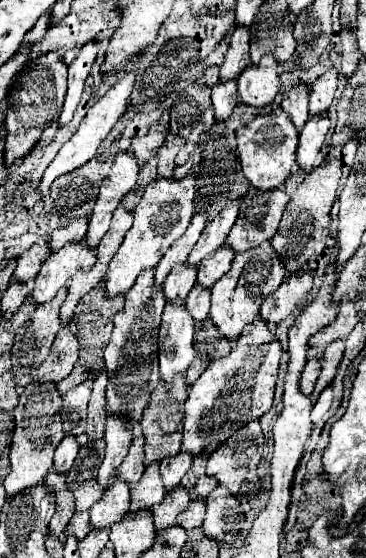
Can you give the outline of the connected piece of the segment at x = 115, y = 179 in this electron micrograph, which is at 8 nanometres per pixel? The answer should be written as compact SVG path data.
M123 150L115 156L115 162L113 162L109 174L101 182L99 198L89 216L89 230L85 236L89 246L95 248L101 242L101 238L105 236L105 232L109 230L111 216L113 216L115 208L119 206L119 202L125 198L125 194L135 186L139 168L141 168L139 160L129 150Z

